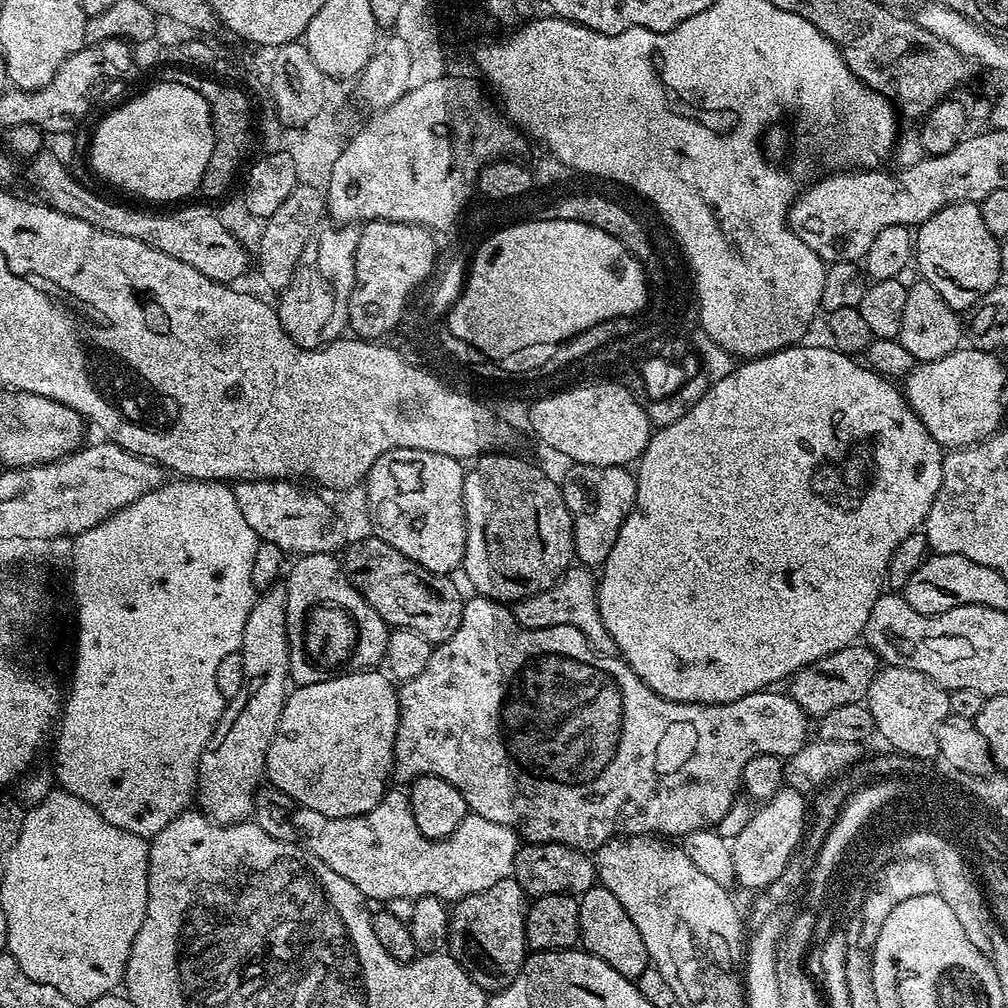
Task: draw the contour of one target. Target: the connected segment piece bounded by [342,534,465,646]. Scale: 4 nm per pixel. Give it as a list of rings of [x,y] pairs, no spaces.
[[[365,536],[361,544],[349,543],[342,552],[342,567],[350,583],[360,589],[370,606],[374,606],[376,613],[392,628],[414,630],[434,646],[450,638],[462,622],[465,602],[453,577],[434,574],[377,536]]]

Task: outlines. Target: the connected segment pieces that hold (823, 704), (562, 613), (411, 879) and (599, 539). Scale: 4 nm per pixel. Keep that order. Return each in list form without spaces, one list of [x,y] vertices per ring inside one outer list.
[[[857,642],[838,650],[829,656],[823,656],[818,662],[799,668],[791,677],[786,688],[787,695],[812,718],[830,714],[830,710],[838,710],[838,706],[850,706],[861,703],[867,697],[870,686],[878,671],[878,657],[867,644]]]
[[[584,566],[569,567],[568,571],[559,580],[555,580],[549,588],[519,601],[514,608],[514,615],[518,623],[524,628],[549,628],[569,624],[582,630],[582,634],[586,634],[590,646],[597,652],[615,653],[614,638],[610,638],[600,617],[598,580],[595,575],[591,576],[588,572],[591,571]]]
[[[396,786],[389,787],[378,806],[374,806],[374,810],[366,814],[346,818],[328,818],[312,814],[305,817],[305,820],[302,820],[303,827],[305,824],[306,827],[312,828],[306,841],[308,851],[319,858],[327,871],[342,874],[346,882],[354,882],[354,886],[358,886],[360,893],[369,901],[387,902],[394,898],[418,901],[424,896],[433,896],[443,902],[455,902],[464,896],[478,894],[478,890],[490,890],[494,882],[502,882],[513,875],[516,851],[522,847],[513,828],[490,822],[490,818],[482,818],[475,814],[465,816],[454,830],[454,834],[444,840],[426,838],[426,834],[418,830],[418,822],[414,822],[409,793]]]
[[[576,464],[569,468],[562,479],[562,491],[572,515],[572,551],[581,565],[602,566],[618,542],[622,522],[636,507],[636,477],[624,466]]]

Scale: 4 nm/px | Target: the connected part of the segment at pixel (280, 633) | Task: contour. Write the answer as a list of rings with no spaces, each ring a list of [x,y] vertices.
[[[277,582],[257,595],[250,618],[246,618],[246,630],[242,630],[240,643],[244,685],[233,700],[225,703],[222,718],[217,722],[210,742],[206,742],[200,765],[196,767],[199,807],[217,824],[245,823],[252,816],[256,791],[266,776],[268,747],[290,691],[287,593],[287,587]]]

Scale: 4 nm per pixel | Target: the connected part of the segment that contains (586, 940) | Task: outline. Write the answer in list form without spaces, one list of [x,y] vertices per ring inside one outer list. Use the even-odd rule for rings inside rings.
[[[594,886],[579,897],[580,902],[580,939],[583,951],[591,956],[602,958],[606,966],[618,970],[622,978],[635,982],[650,966],[646,942],[638,934],[638,926],[626,914],[622,902],[602,886]]]

